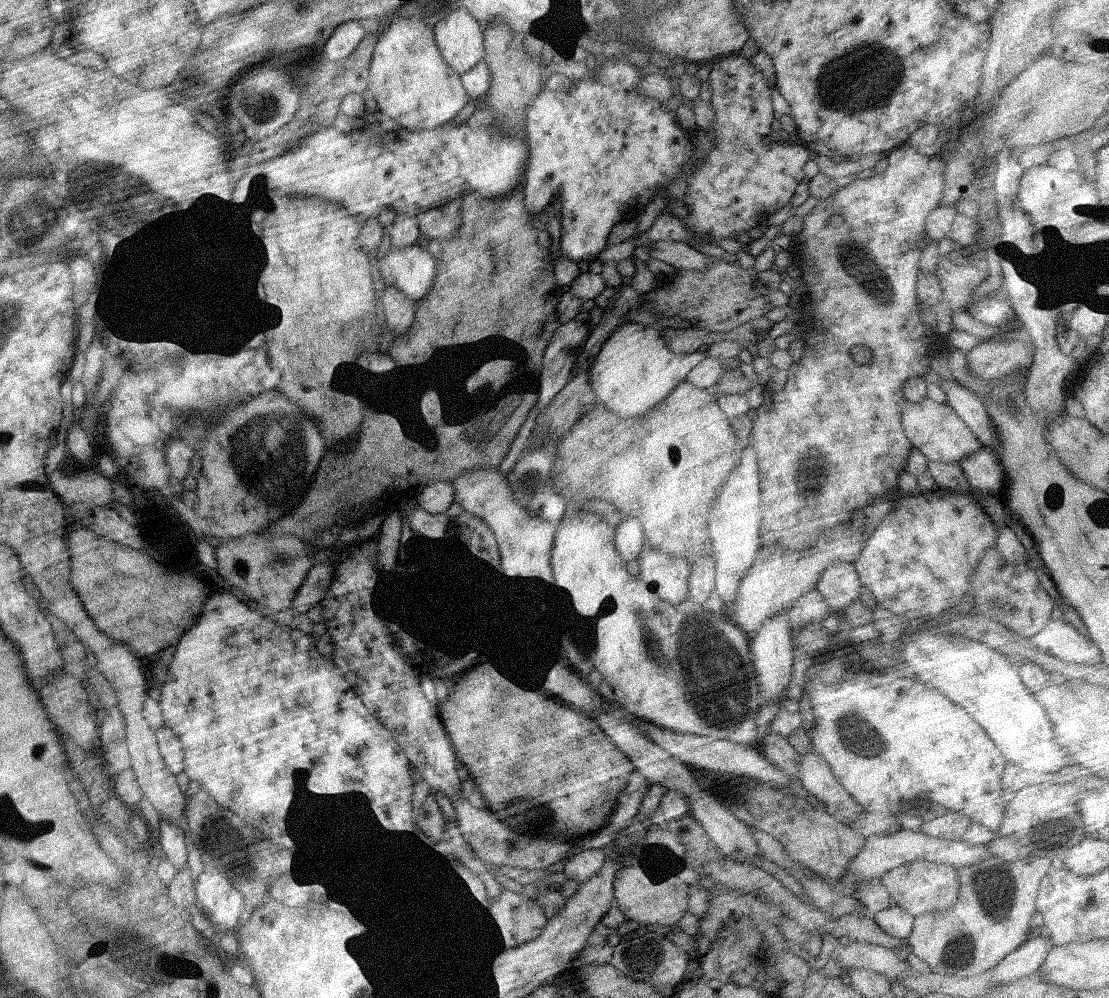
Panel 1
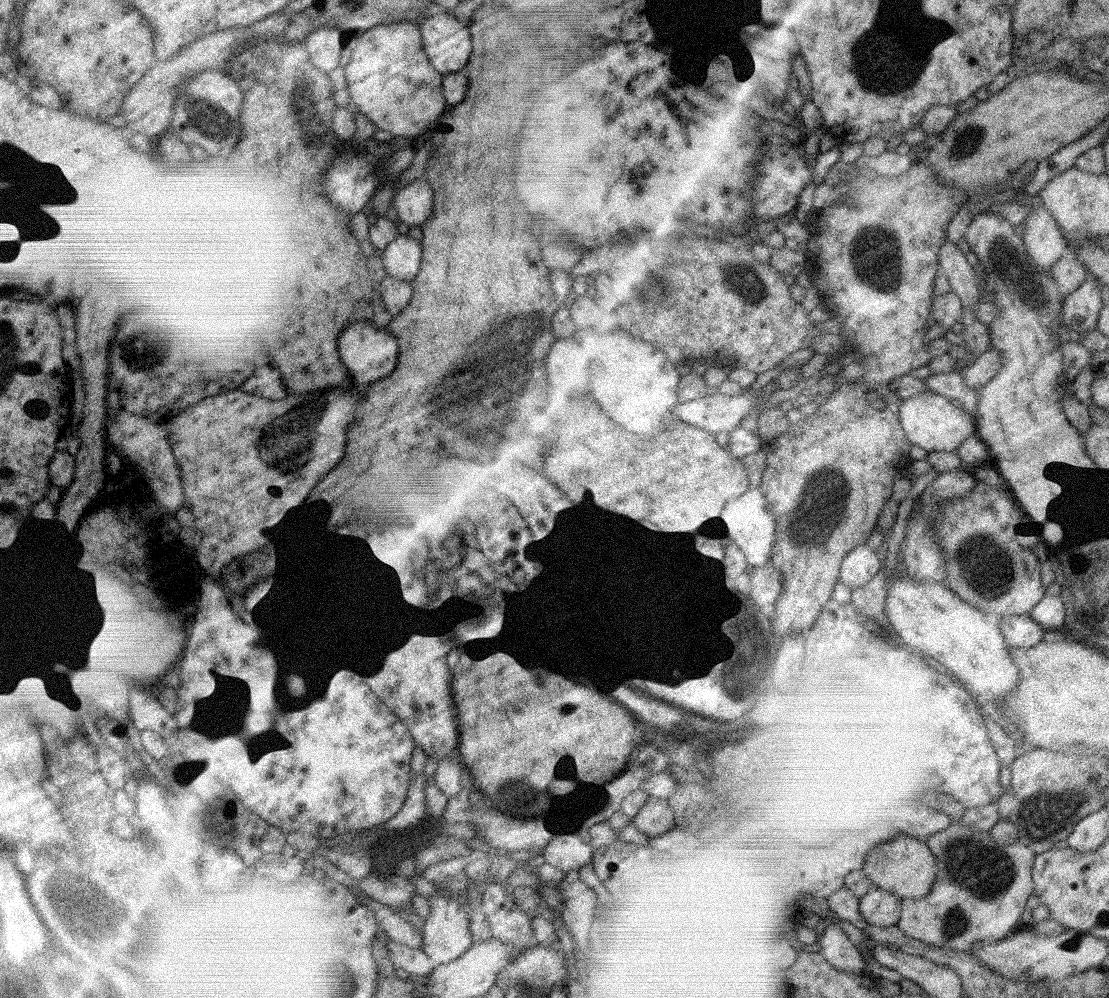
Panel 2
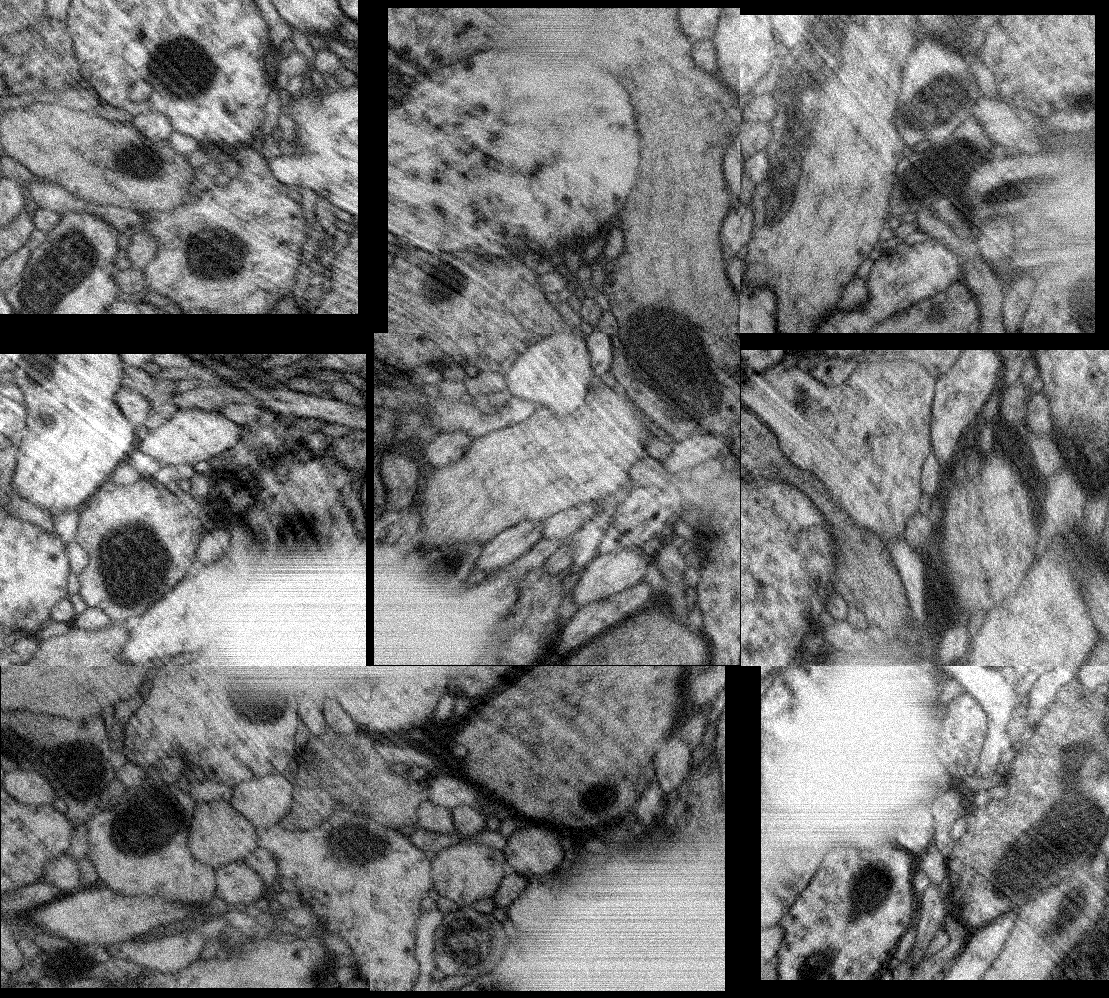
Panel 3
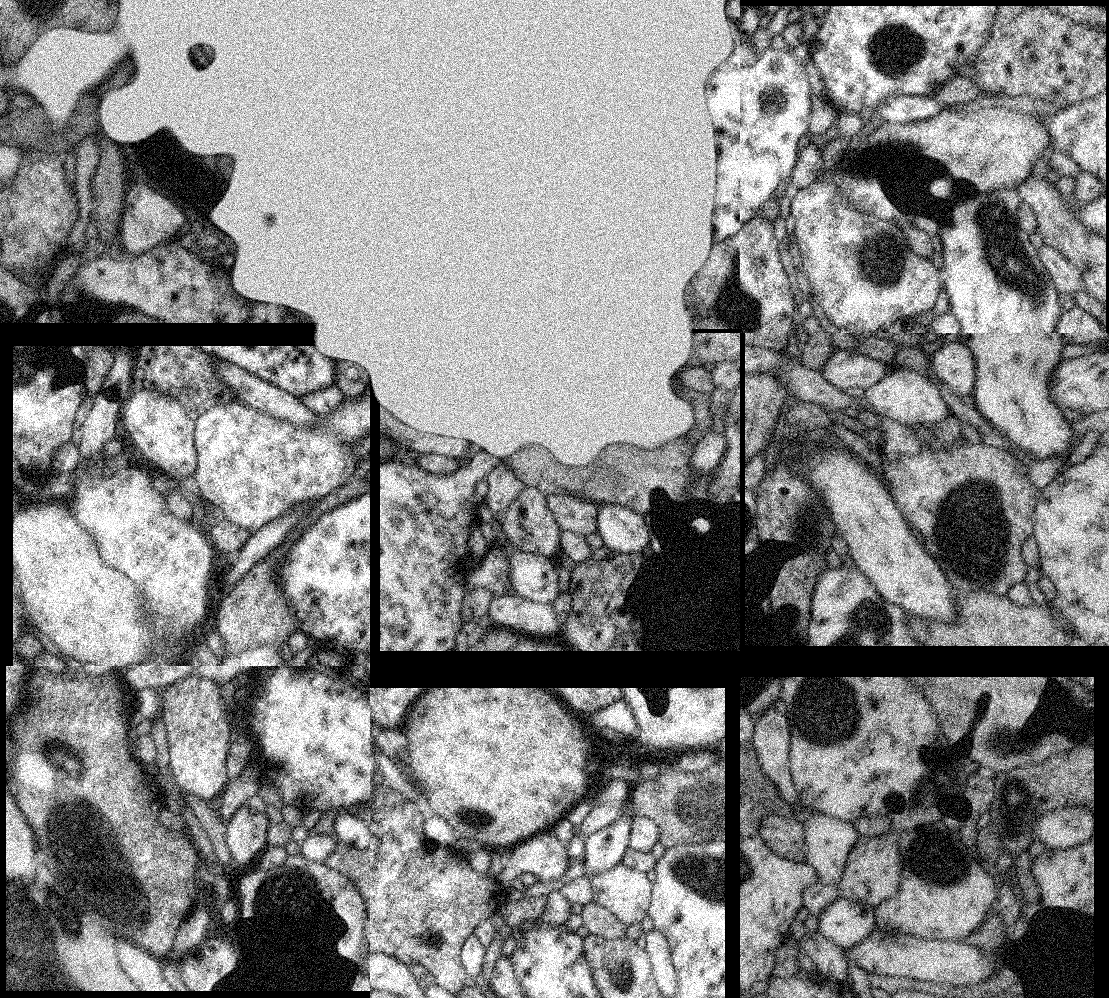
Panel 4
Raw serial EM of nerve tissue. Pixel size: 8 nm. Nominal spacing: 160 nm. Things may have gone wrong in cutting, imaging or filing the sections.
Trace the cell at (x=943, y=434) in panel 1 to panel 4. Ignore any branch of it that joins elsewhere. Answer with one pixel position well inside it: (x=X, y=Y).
(x=904, y=397)

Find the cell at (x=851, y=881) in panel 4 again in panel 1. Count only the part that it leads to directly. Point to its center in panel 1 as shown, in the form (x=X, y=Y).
(x=922, y=888)

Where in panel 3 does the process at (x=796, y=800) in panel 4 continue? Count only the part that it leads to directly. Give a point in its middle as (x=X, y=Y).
(x=310, y=712)

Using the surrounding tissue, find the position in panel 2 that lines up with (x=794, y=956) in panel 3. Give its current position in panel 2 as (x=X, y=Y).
(x=353, y=958)

